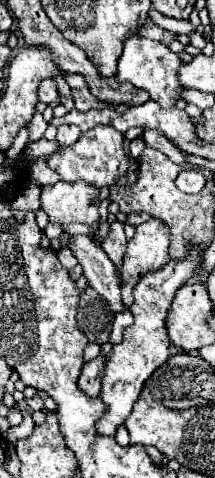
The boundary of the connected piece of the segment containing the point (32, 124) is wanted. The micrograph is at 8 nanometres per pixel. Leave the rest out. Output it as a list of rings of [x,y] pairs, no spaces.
[[[35,112],[35,114],[31,116],[31,120],[29,120],[27,126],[29,126],[29,140],[31,140],[31,142],[43,138],[43,132],[47,130],[47,122],[45,122],[45,118],[43,118],[41,112]]]

